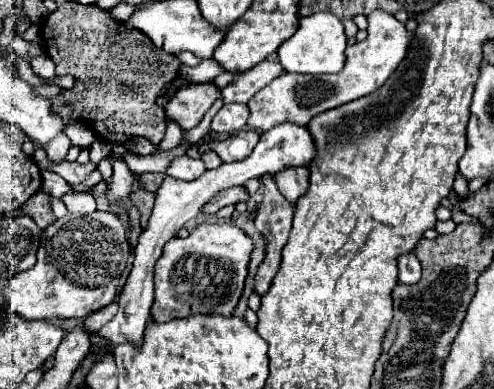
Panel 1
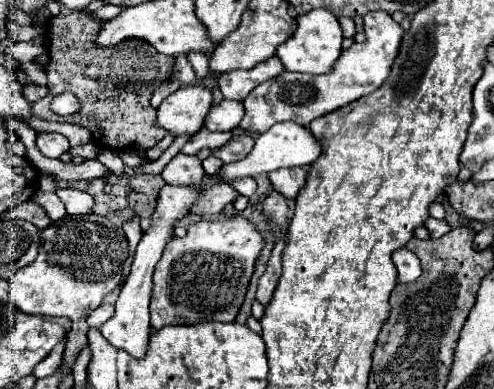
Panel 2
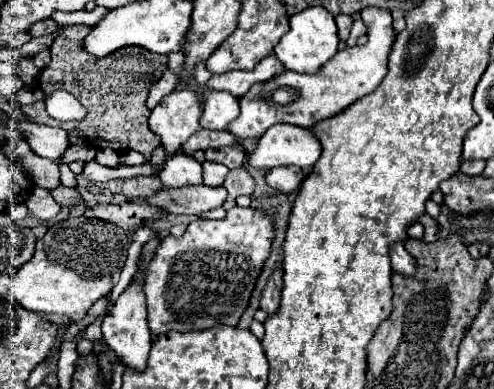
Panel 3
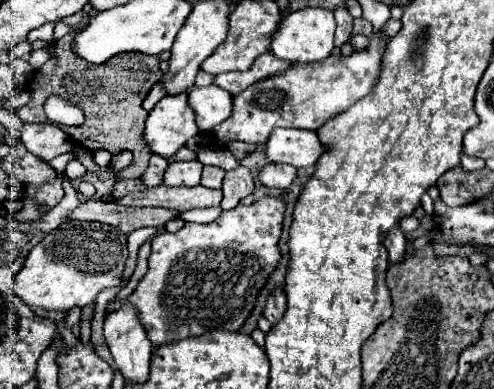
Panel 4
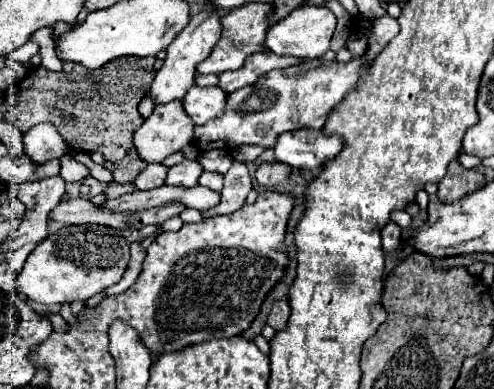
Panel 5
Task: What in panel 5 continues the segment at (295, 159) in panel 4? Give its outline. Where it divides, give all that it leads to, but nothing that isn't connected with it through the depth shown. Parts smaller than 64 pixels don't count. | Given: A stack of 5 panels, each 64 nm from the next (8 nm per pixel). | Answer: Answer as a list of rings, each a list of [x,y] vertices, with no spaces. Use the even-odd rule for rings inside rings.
[[[300,130],[282,132],[276,140],[274,158],[292,168],[320,168],[328,158],[334,158],[342,150],[340,136],[324,136],[322,132]]]

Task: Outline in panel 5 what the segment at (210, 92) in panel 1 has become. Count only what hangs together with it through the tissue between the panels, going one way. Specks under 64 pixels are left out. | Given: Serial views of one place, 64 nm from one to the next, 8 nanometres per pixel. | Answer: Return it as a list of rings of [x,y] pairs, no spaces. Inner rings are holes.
[[[172,100],[168,104],[158,104],[150,118],[144,120],[144,124],[134,134],[134,146],[138,148],[144,162],[162,162],[166,156],[182,150],[186,144],[190,144],[194,138],[194,124],[192,118],[184,112],[182,100]]]

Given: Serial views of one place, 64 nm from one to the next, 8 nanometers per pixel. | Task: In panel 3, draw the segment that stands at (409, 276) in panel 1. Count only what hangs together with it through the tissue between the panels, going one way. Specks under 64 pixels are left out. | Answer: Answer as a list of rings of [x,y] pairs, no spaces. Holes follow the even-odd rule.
[[[394,244],[390,248],[390,258],[392,258],[392,268],[400,276],[414,276],[416,274],[416,260],[406,252],[404,244]]]

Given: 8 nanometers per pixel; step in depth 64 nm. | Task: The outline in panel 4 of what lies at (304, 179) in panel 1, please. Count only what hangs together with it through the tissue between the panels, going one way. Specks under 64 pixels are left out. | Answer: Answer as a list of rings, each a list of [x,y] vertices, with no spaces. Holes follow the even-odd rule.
[[[266,164],[260,172],[260,182],[268,188],[278,188],[278,190],[286,190],[294,184],[294,180],[298,178],[298,170],[292,168],[290,164]]]

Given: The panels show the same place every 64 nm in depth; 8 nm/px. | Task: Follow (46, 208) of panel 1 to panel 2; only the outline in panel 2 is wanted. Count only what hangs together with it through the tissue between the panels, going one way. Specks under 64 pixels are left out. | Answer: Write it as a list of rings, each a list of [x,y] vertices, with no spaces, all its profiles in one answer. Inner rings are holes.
[[[32,199],[23,202],[22,204],[15,206],[12,210],[6,212],[5,219],[30,220],[30,222],[34,222],[40,230],[44,230],[44,228],[52,222],[52,220],[48,218],[46,210],[44,210],[40,204],[36,204]]]

